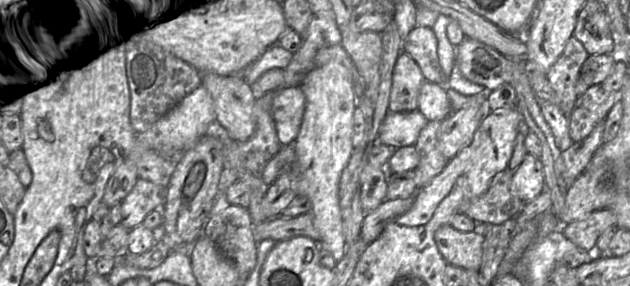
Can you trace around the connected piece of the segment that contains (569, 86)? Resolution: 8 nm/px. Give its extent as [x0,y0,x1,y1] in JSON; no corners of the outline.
[546,36,588,115]

